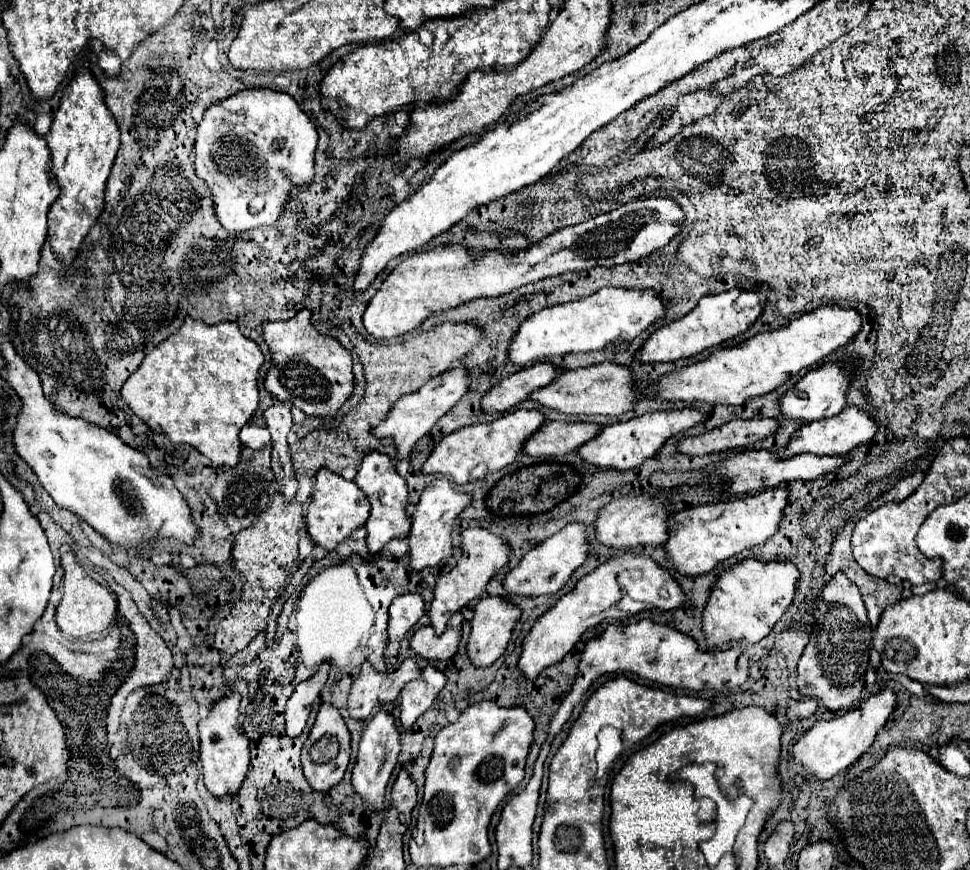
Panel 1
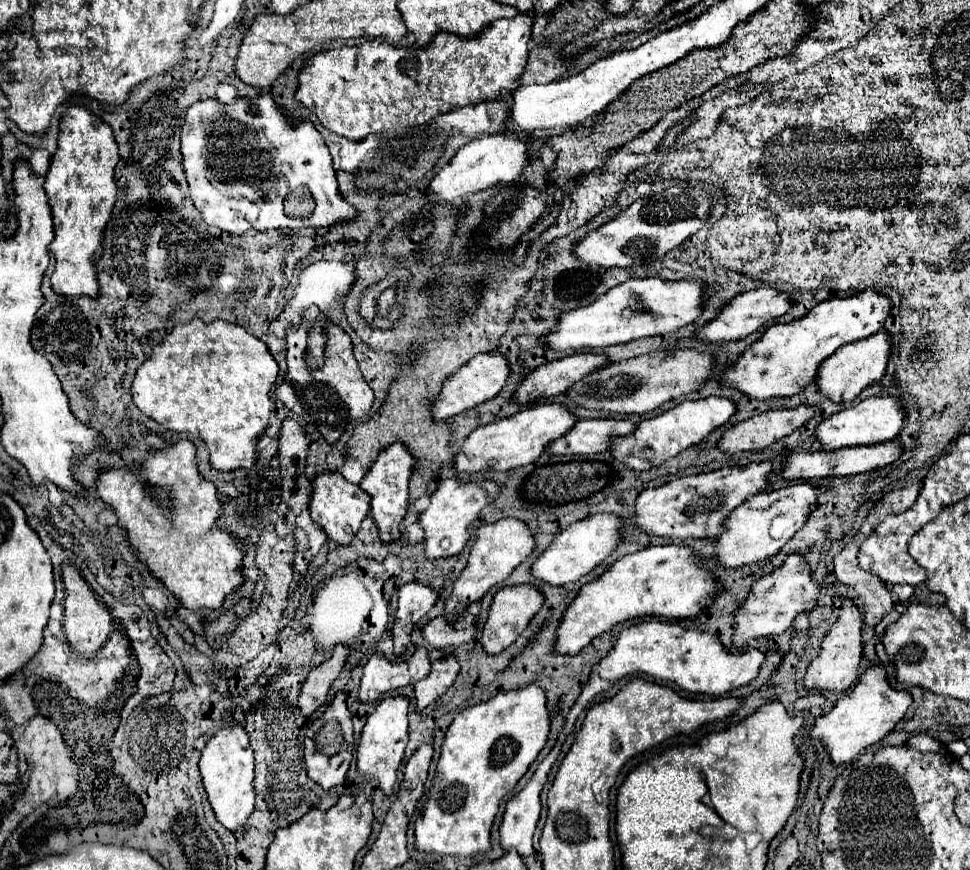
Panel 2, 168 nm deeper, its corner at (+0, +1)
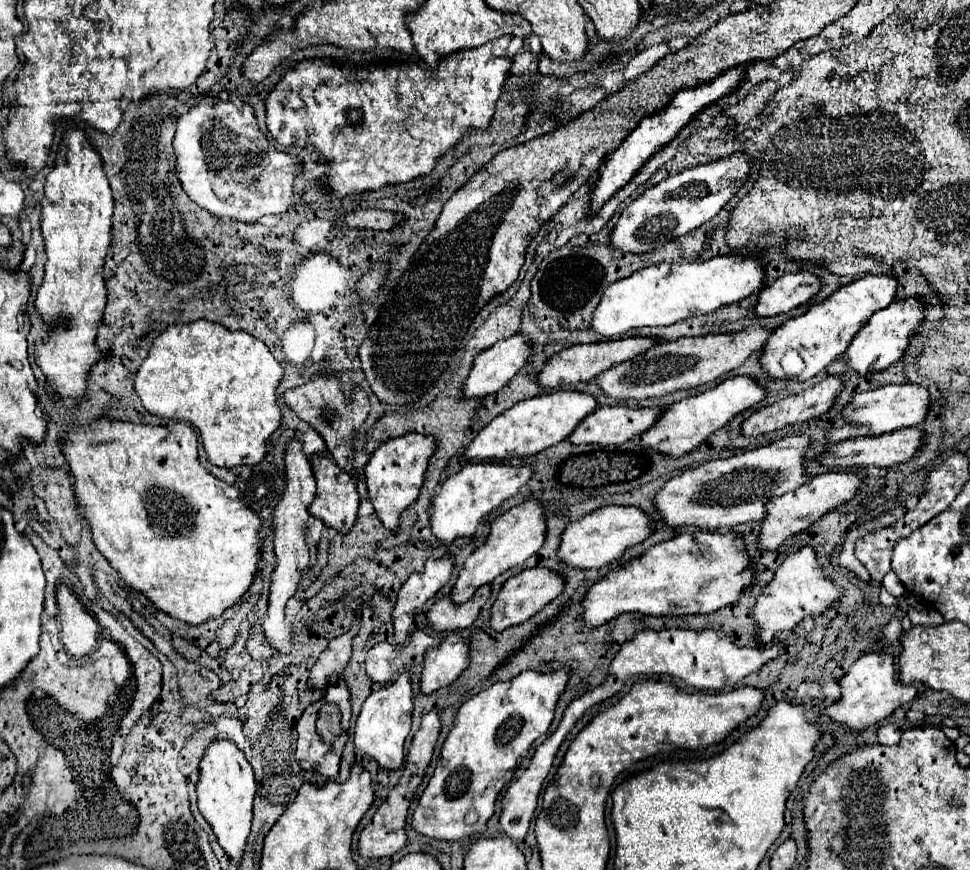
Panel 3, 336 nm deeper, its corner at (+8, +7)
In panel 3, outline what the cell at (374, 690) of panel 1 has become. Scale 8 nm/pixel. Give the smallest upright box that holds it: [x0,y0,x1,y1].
[367,628,439,682]

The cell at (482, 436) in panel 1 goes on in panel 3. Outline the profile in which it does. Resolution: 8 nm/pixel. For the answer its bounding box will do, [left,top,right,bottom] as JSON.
[465,390,599,460]

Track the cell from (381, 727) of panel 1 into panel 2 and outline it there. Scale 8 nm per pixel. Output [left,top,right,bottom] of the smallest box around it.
[357,696,409,794]

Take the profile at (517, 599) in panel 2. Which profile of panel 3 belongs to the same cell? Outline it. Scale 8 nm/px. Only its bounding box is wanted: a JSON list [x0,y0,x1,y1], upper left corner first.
[491,568,565,630]

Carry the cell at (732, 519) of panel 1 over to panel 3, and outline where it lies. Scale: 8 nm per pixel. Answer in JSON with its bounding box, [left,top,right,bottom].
[759,472,863,550]

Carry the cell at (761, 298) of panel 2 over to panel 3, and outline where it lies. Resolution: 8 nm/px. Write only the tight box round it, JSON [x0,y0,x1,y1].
[755,270,819,316]

